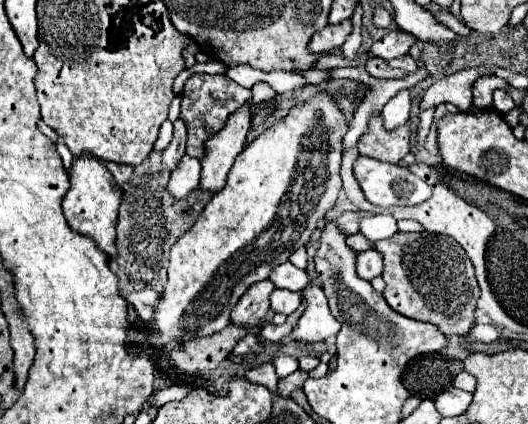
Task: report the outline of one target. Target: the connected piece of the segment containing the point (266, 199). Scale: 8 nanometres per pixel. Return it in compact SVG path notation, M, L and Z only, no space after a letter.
M316 90L310 100L292 106L278 124L266 128L236 156L222 192L214 194L198 222L170 250L168 282L156 316L152 324L148 324L154 336L150 336L146 344L158 350L174 348L182 340L220 332L230 322L230 312L240 296L254 282L268 278L274 266L288 262L290 254L310 240L318 222L334 206L342 188L340 162L342 138L346 132L348 120L338 108L334 94L328 90Z

